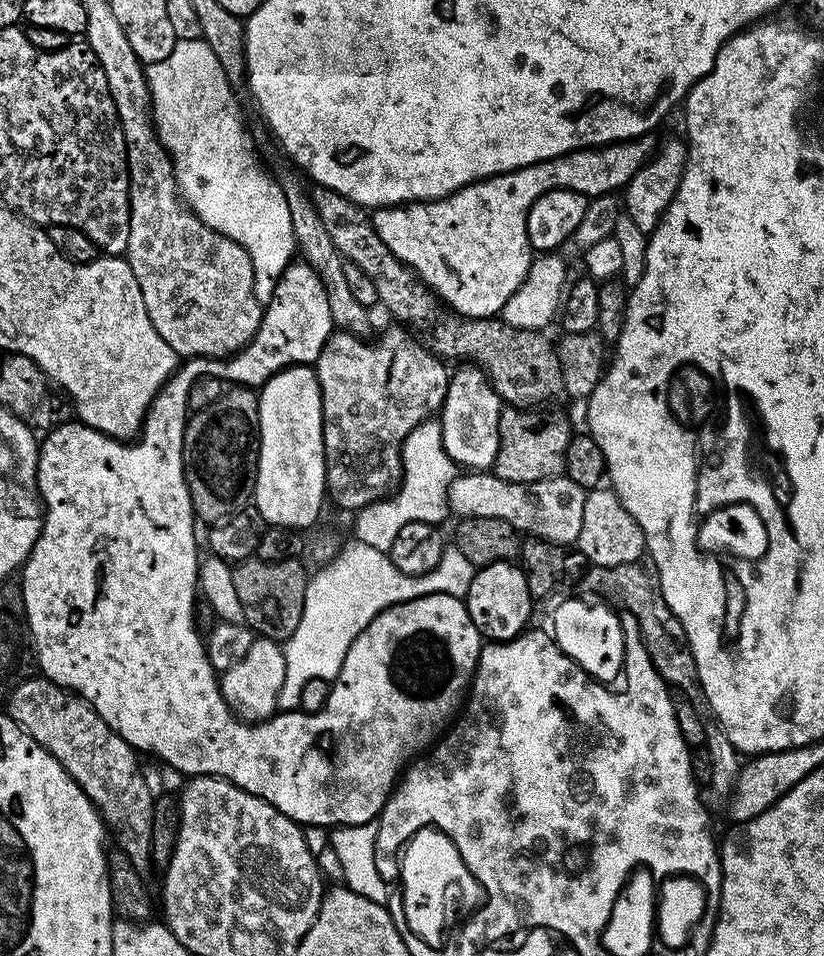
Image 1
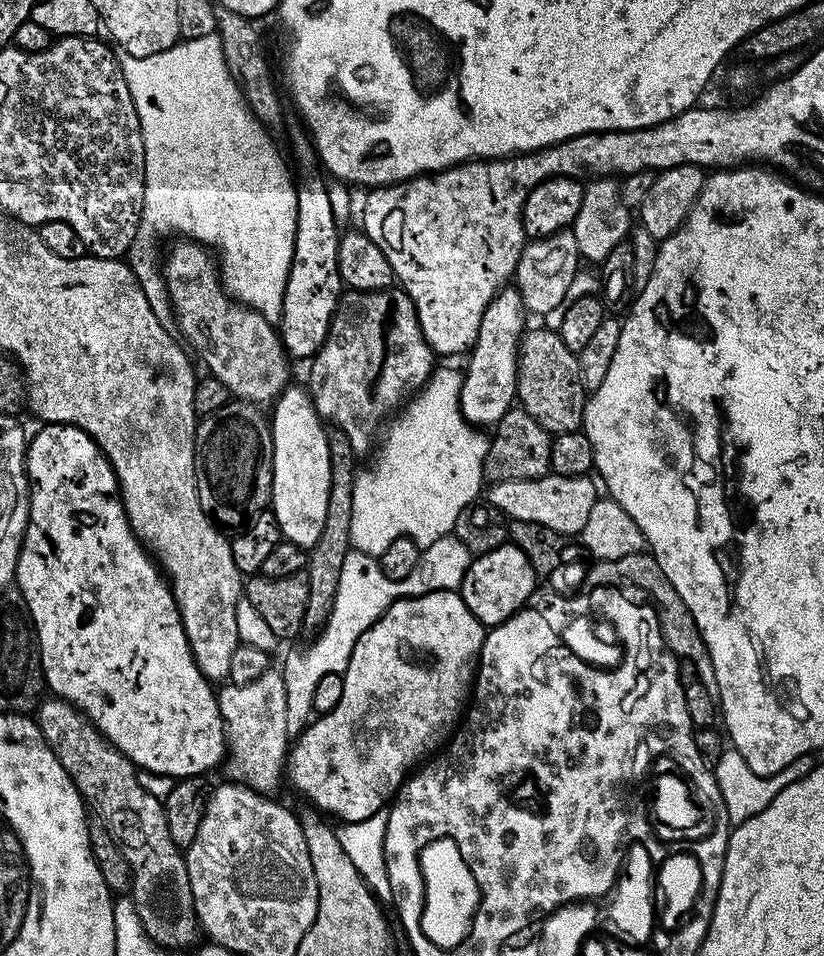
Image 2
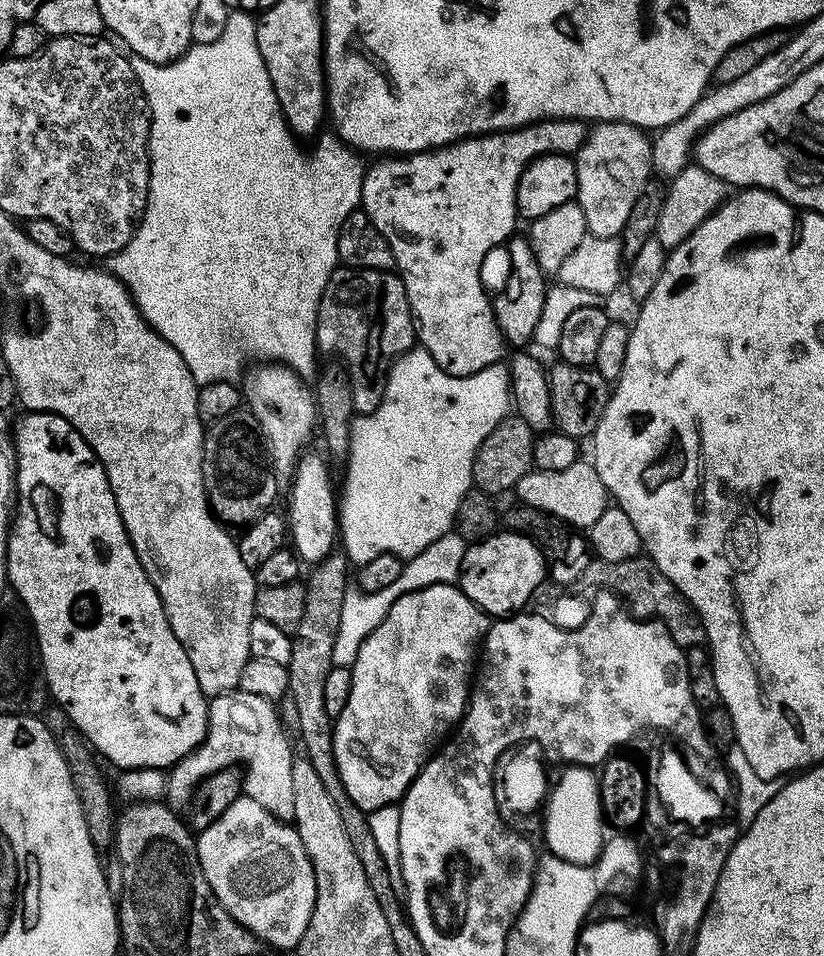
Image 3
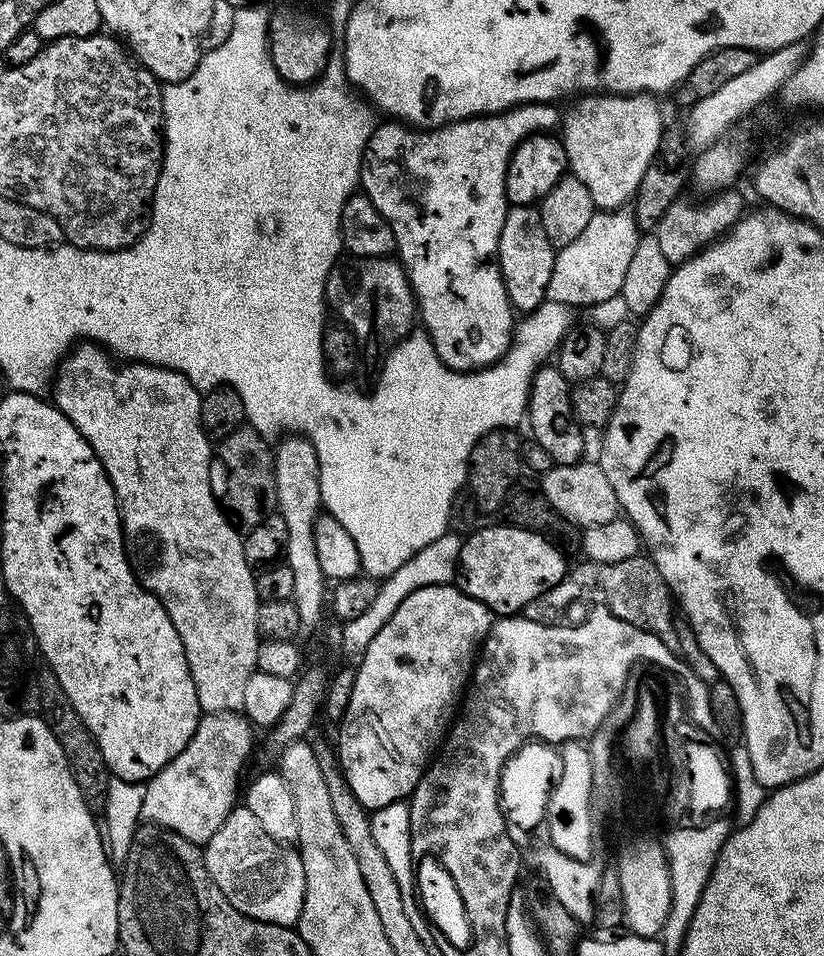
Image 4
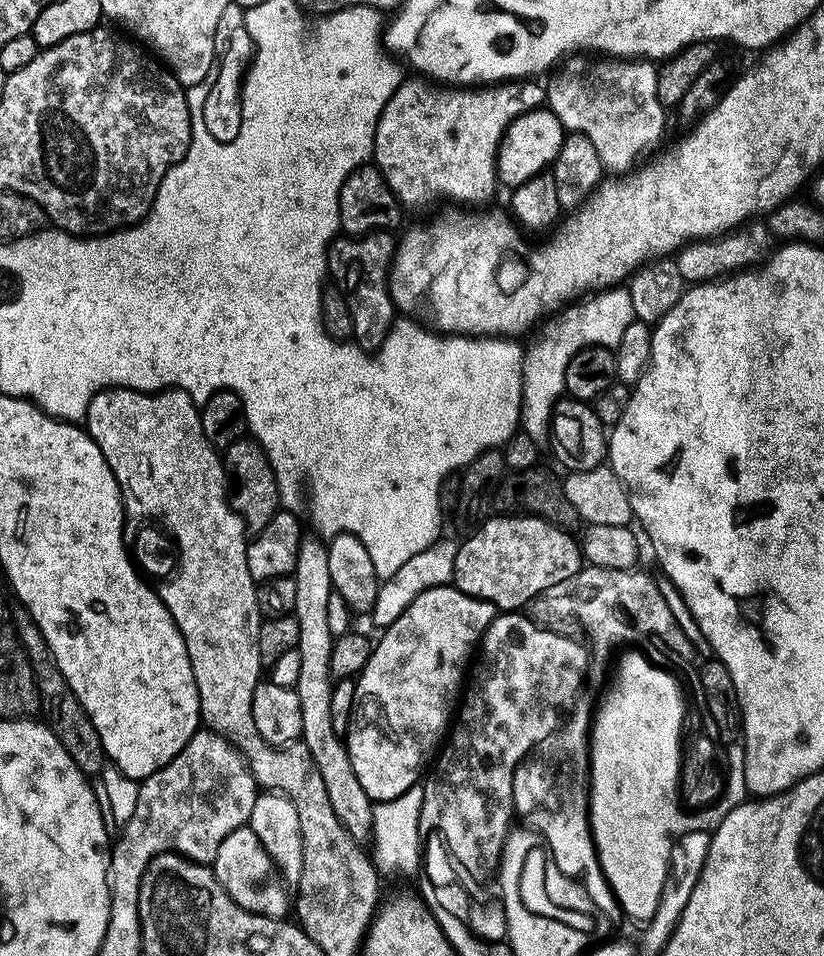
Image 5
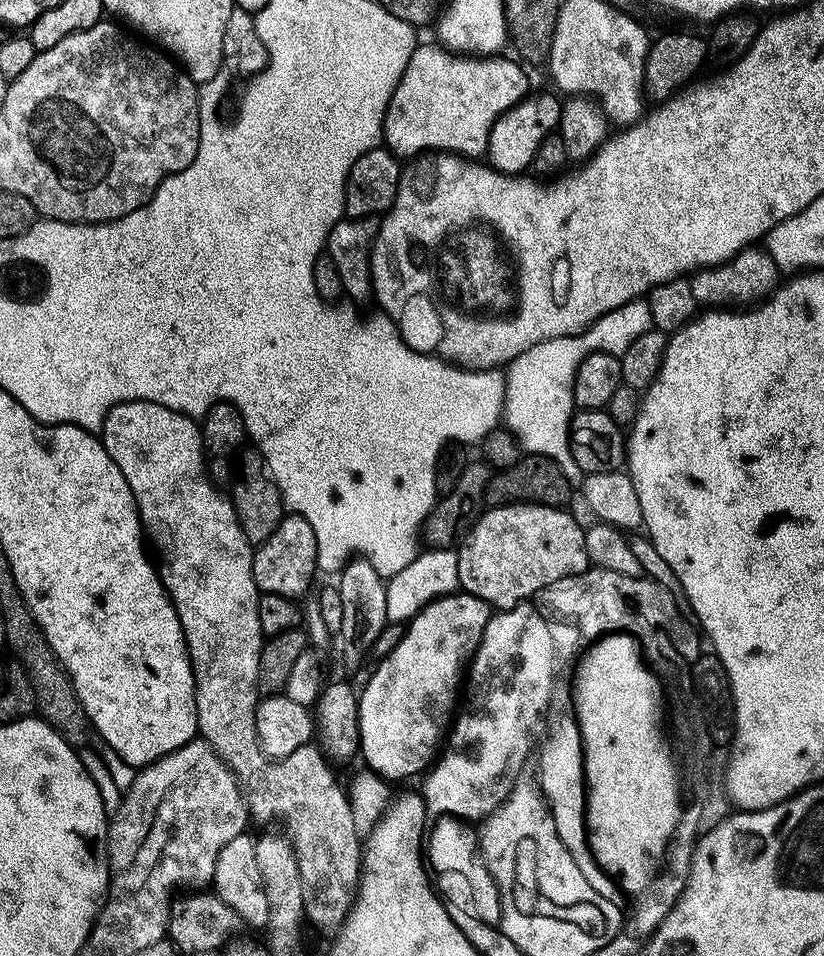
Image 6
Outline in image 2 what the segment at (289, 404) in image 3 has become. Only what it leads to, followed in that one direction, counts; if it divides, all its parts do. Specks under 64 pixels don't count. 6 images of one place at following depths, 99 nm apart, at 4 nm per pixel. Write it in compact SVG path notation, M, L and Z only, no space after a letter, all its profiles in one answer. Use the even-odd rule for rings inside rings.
M187 238L179 242L181 244L176 244L169 250L168 261L163 261L162 275L168 289L168 302L174 313L174 324L180 327L179 335L182 340L184 335L183 343L193 353L196 351L200 355L201 362L212 371L209 373L218 382L222 382L222 386L226 386L237 401L257 406L265 406L264 404L268 403L271 405L290 384L288 380L290 360L281 344L277 329L259 312L244 307L225 293L224 285L220 283L217 261L205 245Z

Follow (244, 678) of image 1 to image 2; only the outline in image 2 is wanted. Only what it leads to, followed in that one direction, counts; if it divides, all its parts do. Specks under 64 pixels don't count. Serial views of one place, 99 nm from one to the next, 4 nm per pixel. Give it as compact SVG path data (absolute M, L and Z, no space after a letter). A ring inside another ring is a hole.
M269 670L263 676L256 677L255 680L247 682L228 682L223 685L224 689L219 689L219 712L223 719L225 743L227 756L222 764L224 768L224 778L247 787L254 792L270 794L276 789L280 780L283 781L287 761L287 747L282 747L282 730L284 731L284 720L278 709L282 704L284 690L284 678L279 671Z

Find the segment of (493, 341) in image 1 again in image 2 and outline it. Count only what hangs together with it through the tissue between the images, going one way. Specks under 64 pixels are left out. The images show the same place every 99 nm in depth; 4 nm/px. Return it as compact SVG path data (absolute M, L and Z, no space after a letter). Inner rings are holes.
M529 327L521 336L516 364L517 401L551 436L570 436L584 423L586 389L579 375L577 355L566 346L559 331Z

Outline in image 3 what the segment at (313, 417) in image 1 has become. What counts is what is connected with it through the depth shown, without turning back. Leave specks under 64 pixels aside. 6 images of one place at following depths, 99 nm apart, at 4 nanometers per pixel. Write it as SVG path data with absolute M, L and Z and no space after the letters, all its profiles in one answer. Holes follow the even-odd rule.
M305 451L300 463L296 465L290 481L292 493L288 496L288 512L286 511L291 547L304 562L323 560L338 544L338 496L337 493L332 493L328 468L324 465L325 457L312 451Z

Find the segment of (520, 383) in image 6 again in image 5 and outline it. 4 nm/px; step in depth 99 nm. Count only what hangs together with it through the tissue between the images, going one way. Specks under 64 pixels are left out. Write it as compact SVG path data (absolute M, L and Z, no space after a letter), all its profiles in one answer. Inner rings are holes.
M627 287L605 288L584 299L557 311L549 319L553 320L545 326L544 337L530 346L528 344L524 353L524 388L521 390L519 423L522 430L538 442L549 439L552 411L565 395L566 366L570 366L570 358L574 358L578 350L590 346L615 349L616 344L622 342L622 334L626 334L626 326L636 319Z

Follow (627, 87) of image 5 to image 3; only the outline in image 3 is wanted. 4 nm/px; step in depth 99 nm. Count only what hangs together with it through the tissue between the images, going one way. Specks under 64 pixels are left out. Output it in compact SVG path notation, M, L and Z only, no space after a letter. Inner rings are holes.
M617 120L600 122L593 128L596 129L585 135L584 145L574 153L578 170L575 201L582 206L582 214L586 214L589 236L616 238L621 235L635 202L649 187L653 141L645 129Z

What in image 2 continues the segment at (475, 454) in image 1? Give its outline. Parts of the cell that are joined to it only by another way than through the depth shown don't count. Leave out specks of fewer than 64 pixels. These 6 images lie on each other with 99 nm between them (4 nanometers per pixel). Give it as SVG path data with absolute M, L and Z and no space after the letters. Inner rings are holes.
M505 286L486 306L478 326L476 343L467 353L468 369L463 369L461 386L461 413L473 426L494 426L513 407L517 399L516 364L521 336L526 331L526 309L519 290Z

